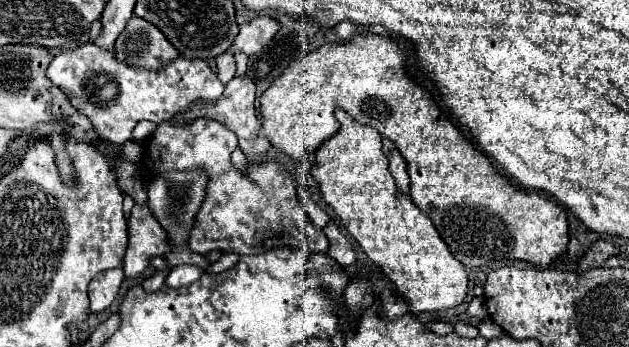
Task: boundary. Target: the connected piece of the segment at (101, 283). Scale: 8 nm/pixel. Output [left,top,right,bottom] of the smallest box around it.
[89,269,123,312]

